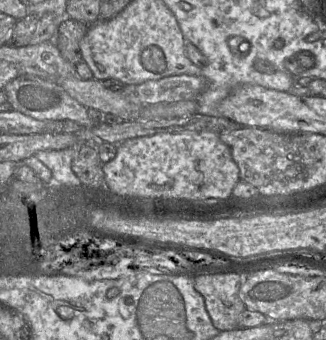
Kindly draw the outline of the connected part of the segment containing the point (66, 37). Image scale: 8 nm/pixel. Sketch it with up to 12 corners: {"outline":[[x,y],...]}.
{"outline":[[67,18],[50,40],[74,66],[83,61],[80,41],[88,27]]}

